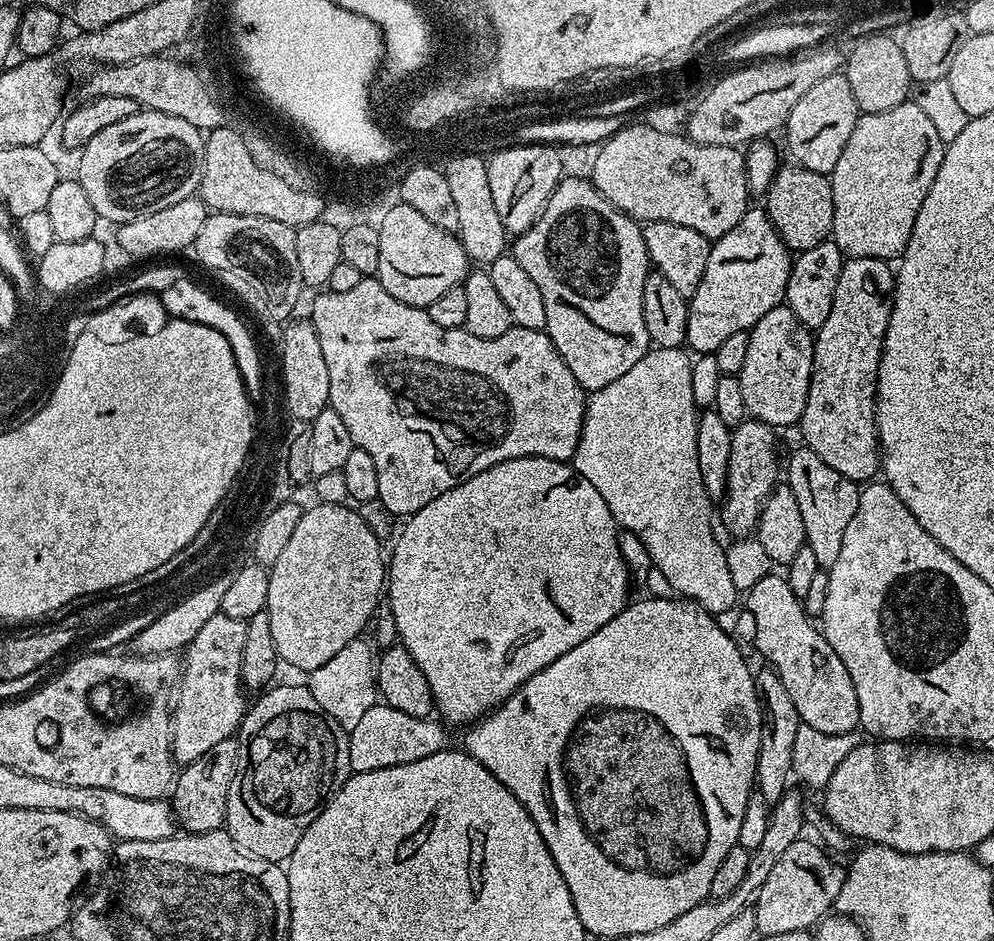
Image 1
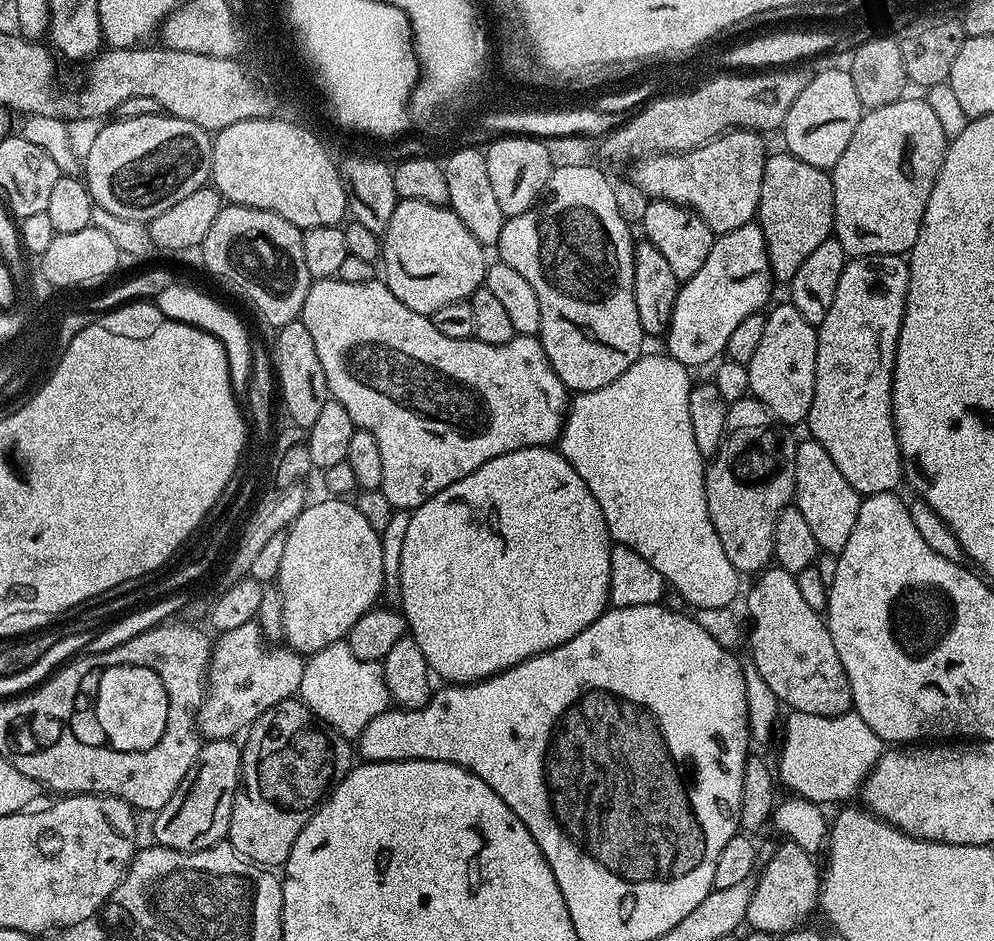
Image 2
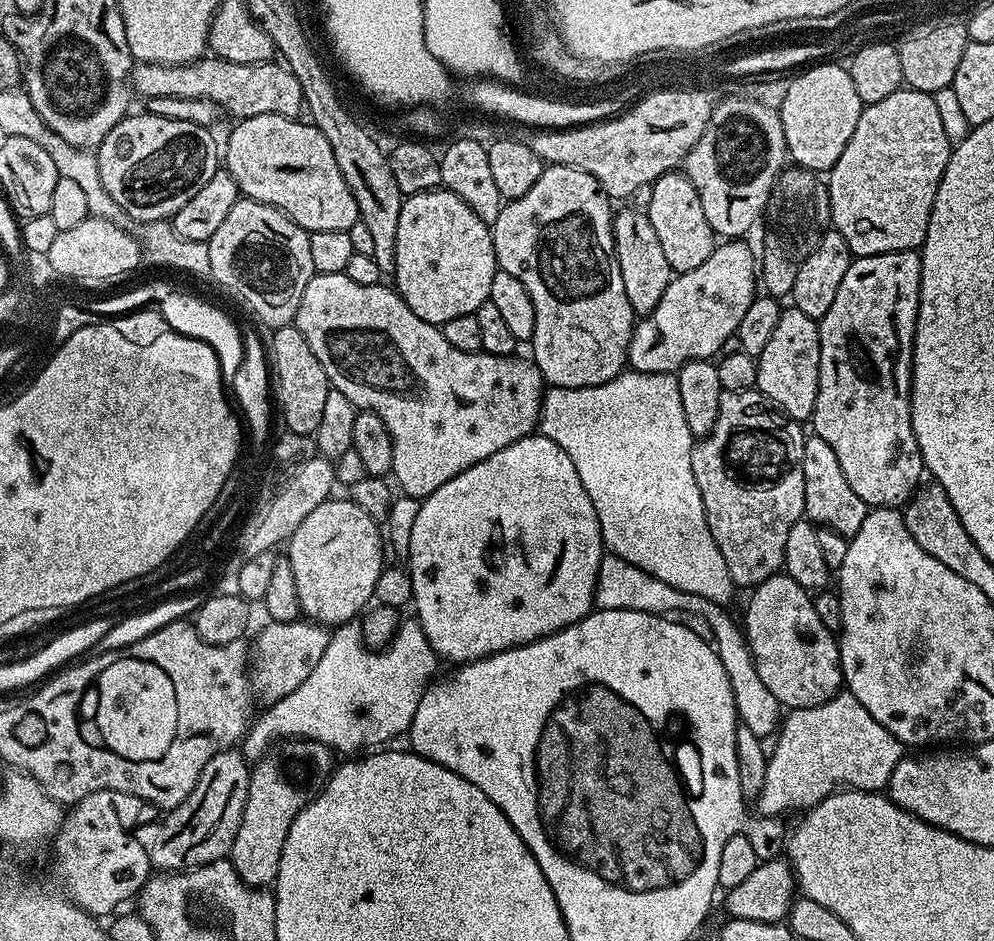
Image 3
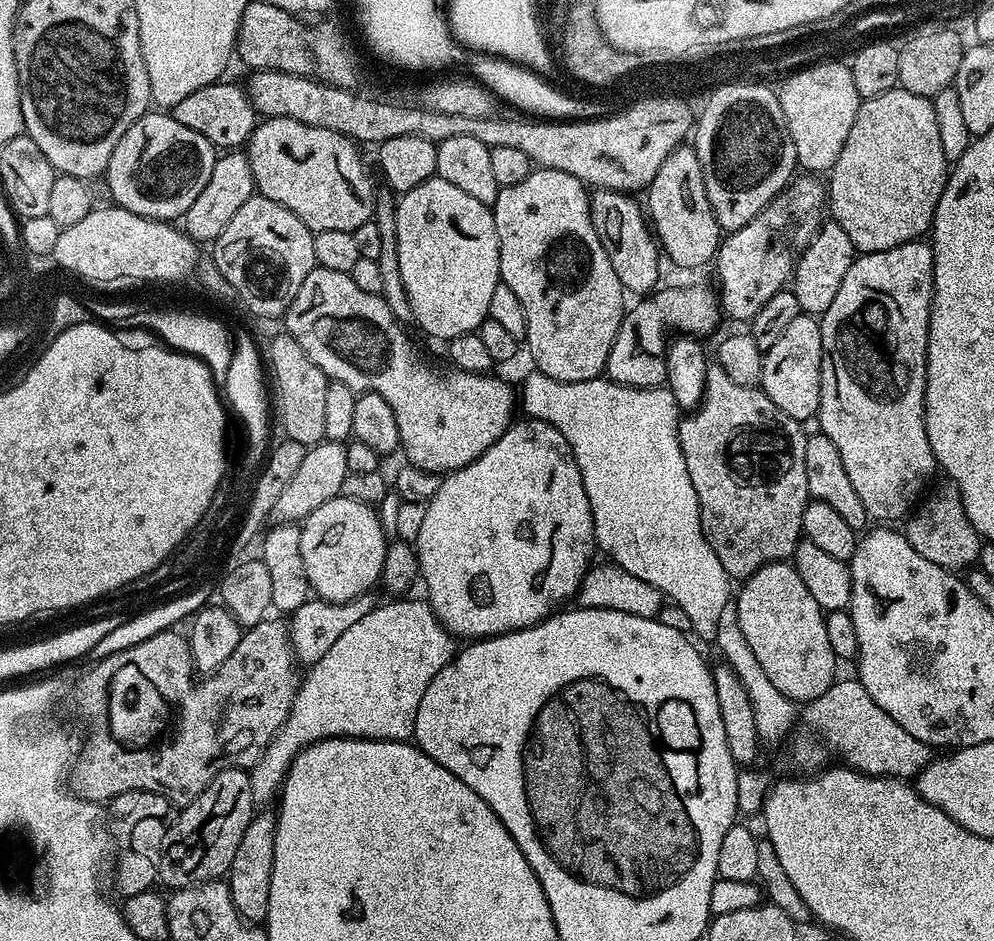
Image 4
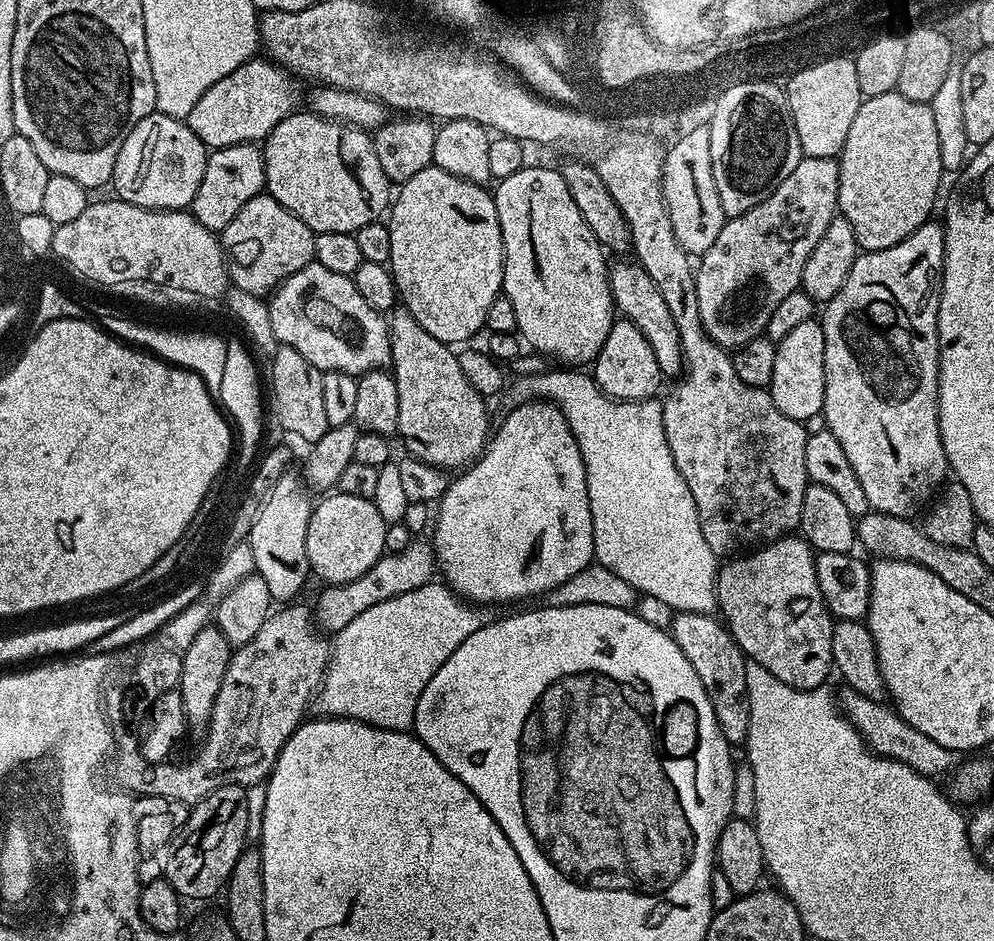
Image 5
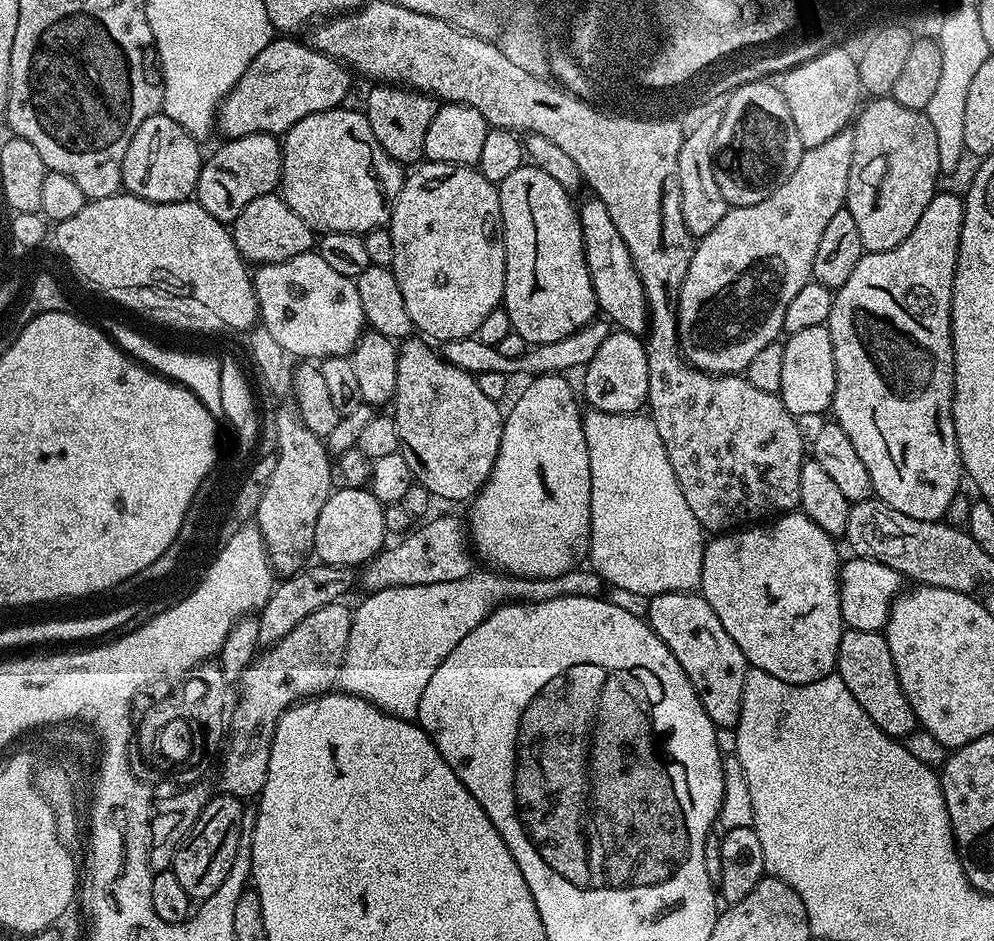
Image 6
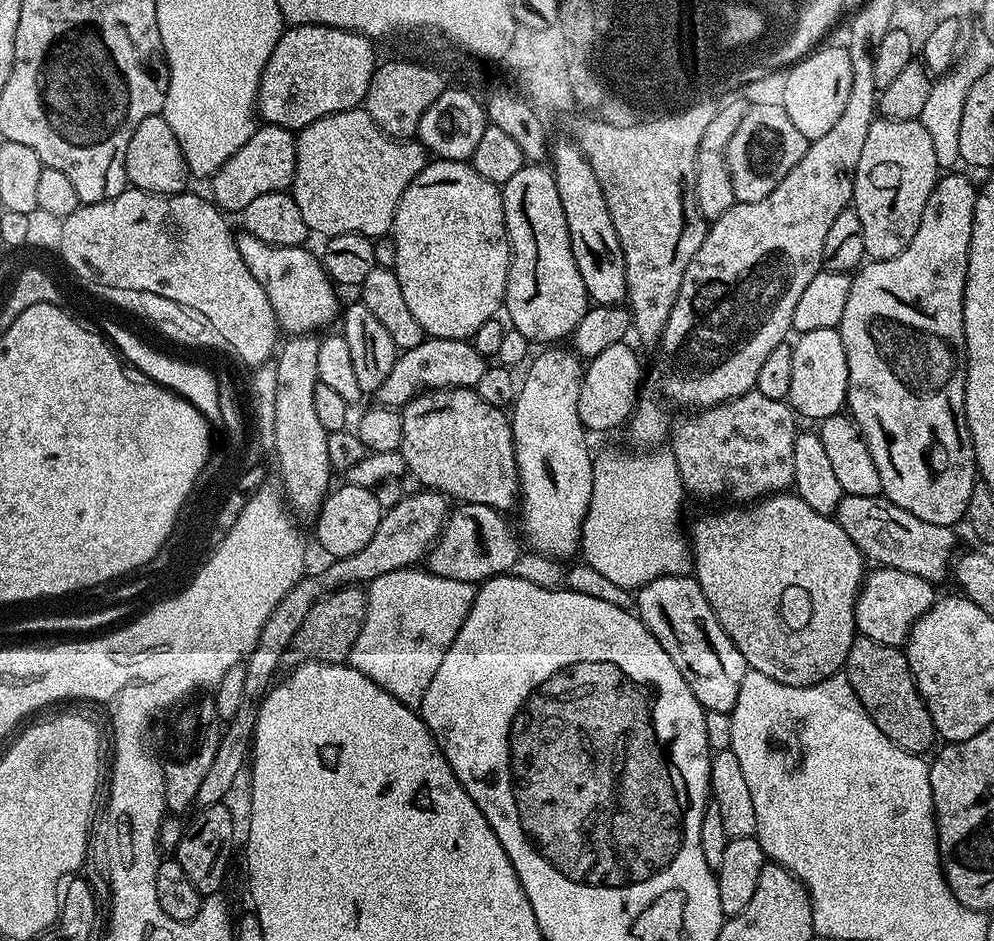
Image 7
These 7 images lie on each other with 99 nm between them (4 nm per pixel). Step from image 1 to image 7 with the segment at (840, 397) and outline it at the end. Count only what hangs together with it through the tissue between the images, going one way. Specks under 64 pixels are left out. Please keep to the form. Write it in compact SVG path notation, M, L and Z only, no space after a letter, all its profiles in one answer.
M952 170L941 175L936 181L936 189L926 198L926 210L922 210L922 222L918 222L918 230L914 238L910 238L910 246L902 250L894 258L873 260L865 263L852 276L850 294L846 297L846 310L842 313L839 326L842 346L846 346L846 370L848 371L848 399L847 411L850 413L856 427L859 428L866 446L870 450L870 458L874 458L874 466L878 466L880 490L890 502L902 506L914 518L922 518L922 522L934 522L934 526L956 526L966 517L966 506L970 502L970 490L978 482L976 471L976 455L972 449L972 442L968 439L968 423L964 417L964 395L966 394L966 334L964 333L964 287L966 286L966 270L968 269L968 251L970 238L974 226L974 206L976 205L977 185L972 185L968 176L959 176L959 171Z

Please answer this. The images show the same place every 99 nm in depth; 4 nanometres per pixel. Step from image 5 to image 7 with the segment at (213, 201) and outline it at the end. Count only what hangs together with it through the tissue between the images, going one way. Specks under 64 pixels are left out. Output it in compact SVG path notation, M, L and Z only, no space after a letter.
M261 123L257 127L255 134L210 178L212 184L211 199L217 208L225 213L243 213L254 198L259 198L261 194L271 192L288 192L292 186L294 170L296 169L296 136L293 129L283 128L277 124Z

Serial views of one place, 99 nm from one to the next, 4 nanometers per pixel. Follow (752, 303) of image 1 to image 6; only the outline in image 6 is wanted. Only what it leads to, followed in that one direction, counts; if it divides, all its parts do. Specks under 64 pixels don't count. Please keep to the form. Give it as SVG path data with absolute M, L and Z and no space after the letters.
M609 331L606 342L602 342L598 354L594 354L587 368L583 369L582 376L582 396L586 404L588 399L589 409L610 414L639 413L648 403L650 390L650 366L645 341L629 332Z

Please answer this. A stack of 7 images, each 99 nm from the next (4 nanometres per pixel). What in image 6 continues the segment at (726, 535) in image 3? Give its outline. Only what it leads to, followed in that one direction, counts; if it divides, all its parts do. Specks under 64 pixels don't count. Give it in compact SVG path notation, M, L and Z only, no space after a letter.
M574 146L566 148L566 155L578 165L584 184L592 187L595 199L601 200L610 210L610 218L614 226L618 226L618 234L622 234L622 242L626 242L626 250L630 250L630 258L642 278L642 286L648 303L648 330L646 347L648 350L648 365L650 366L650 390L648 391L647 411L650 413L652 425L658 430L658 438L662 438L662 446L666 446L666 458L670 458L670 466L674 466L674 474L678 478L678 486L682 486L682 494L686 494L686 506L690 506L694 518L708 534L723 534L745 526L756 526L769 518L775 518L785 512L797 511L800 507L800 483L802 482L802 466L806 459L806 436L800 433L797 417L786 410L779 395L775 392L758 390L750 386L750 382L740 374L735 376L713 376L711 372L699 372L697 368L686 366L686 361L680 354L680 337L678 336L678 302L682 282L686 278L686 270L690 266L694 237L682 218L682 198L680 196L658 196L658 184L664 178L664 168L638 168L638 152L618 152L618 146Z

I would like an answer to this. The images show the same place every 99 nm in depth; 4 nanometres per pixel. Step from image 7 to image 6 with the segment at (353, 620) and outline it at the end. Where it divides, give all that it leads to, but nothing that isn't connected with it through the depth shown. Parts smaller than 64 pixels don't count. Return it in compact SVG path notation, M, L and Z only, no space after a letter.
M344 602L324 605L315 610L309 617L303 618L298 626L271 647L265 647L253 660L252 665L240 676L238 687L240 697L235 697L234 707L230 712L230 727L226 732L226 743L222 748L220 764L221 793L241 798L259 797L266 786L266 774L270 766L270 746L274 738L276 723L282 718L287 708L300 701L331 692L337 687L340 678L340 667L344 661L344 647L350 642L350 626L353 609L347 608Z

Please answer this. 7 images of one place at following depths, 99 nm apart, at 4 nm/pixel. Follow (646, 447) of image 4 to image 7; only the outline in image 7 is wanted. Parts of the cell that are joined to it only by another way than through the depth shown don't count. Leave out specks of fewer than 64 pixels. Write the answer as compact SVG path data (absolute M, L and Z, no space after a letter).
M608 448L601 456L597 455L593 459L592 497L590 498L590 506L584 519L584 525L582 526L578 552L582 557L583 563L594 566L594 570L598 570L598 574L603 574L608 581L614 582L614 586L622 586L629 590L639 590L643 584L648 584L654 578L662 578L663 576L687 576L693 571L694 565L692 563L689 541L686 539L685 533L684 536L680 533L680 507L683 506L684 500L686 501L686 493L682 478L678 474L678 462L674 458L674 454L670 450L632 451L636 452L619 452L616 448Z

